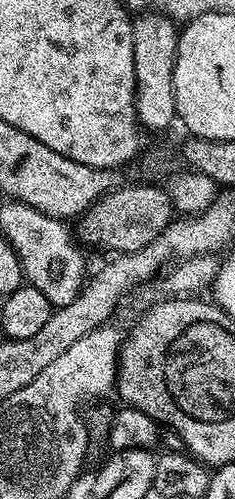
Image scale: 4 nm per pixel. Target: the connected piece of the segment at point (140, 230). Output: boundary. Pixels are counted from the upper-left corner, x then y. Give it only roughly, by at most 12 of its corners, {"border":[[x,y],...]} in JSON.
{"border":[[163,186],[105,193],[74,231],[108,253],[150,245],[173,222]]}

